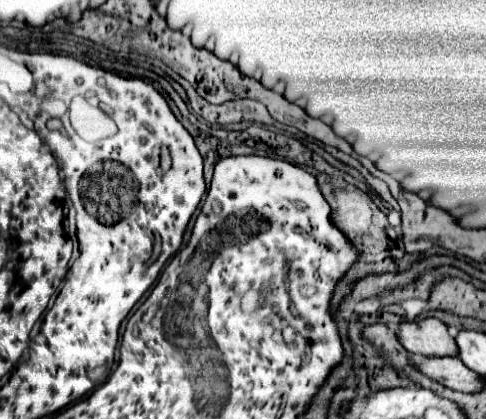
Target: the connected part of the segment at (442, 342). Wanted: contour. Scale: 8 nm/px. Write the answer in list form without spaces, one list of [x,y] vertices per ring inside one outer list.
[[[437,318],[401,322],[397,332],[403,348],[415,356],[455,356],[455,342]]]

